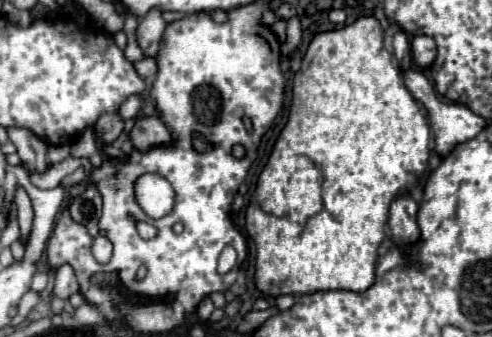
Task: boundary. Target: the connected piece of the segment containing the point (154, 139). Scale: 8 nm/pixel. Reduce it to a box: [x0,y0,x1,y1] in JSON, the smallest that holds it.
[129,116,171,150]

